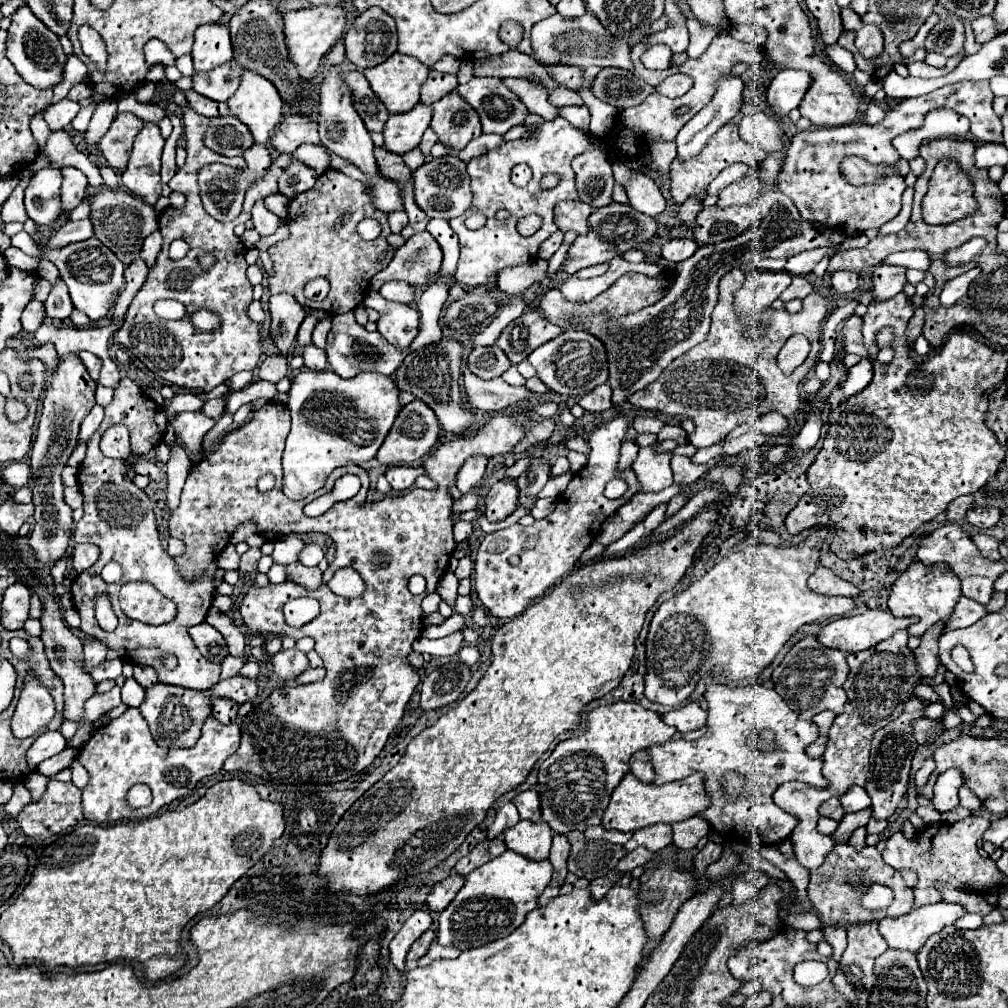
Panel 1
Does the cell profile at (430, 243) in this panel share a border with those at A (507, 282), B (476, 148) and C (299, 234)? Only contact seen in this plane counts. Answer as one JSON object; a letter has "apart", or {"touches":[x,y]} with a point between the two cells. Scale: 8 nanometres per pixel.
{"A":"apart","B":"apart","C":{"touches":[380,271]}}

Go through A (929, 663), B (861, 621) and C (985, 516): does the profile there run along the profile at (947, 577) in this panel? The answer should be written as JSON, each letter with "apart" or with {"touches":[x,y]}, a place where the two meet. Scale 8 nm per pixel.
{"A":{"touches":[932,625]},"B":{"touches":[902,616]},"C":"apart"}

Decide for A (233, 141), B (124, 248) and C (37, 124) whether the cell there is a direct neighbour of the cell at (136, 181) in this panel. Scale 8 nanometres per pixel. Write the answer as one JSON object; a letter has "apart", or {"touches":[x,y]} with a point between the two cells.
{"A":"apart","B":{"touches":[137,197]},"C":"apart"}

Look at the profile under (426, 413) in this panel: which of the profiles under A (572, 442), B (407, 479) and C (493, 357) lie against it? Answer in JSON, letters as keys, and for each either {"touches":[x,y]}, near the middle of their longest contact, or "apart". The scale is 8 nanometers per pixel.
{"A":"apart","B":{"touches":[399,465]},"C":"apart"}

